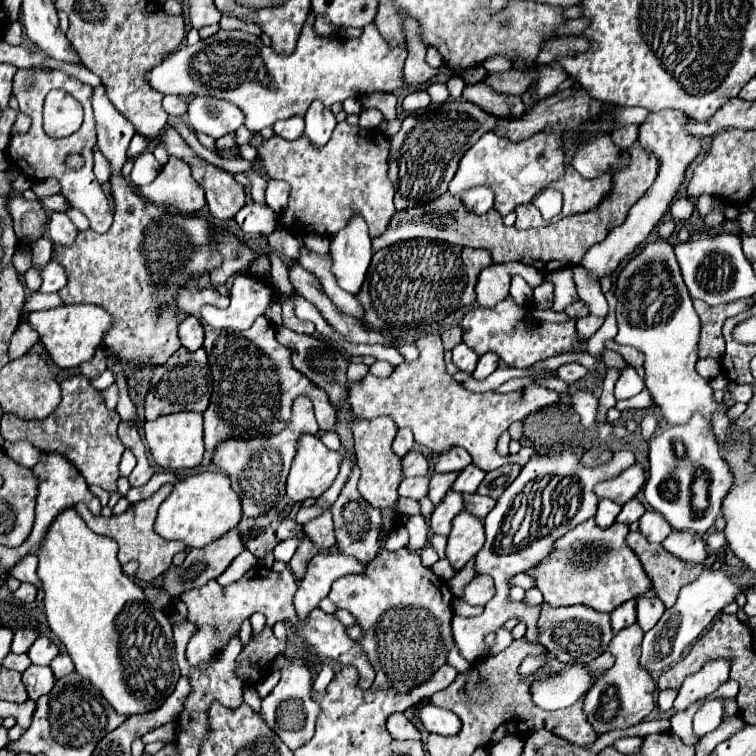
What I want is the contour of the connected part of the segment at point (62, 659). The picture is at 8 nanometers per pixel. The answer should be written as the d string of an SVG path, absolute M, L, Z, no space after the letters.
M60 652L52 662L50 662L50 668L54 672L54 678L62 678L70 672L74 672L74 662L72 658L66 654L66 652Z

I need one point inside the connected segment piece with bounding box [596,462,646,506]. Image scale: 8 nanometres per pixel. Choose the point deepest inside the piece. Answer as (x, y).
(626, 485)

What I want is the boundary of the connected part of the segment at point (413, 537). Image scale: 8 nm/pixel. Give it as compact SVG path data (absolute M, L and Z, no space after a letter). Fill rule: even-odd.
M421 514L410 516L408 519L408 532L410 532L410 550L420 550L424 548L426 540L428 540L428 526L424 522Z

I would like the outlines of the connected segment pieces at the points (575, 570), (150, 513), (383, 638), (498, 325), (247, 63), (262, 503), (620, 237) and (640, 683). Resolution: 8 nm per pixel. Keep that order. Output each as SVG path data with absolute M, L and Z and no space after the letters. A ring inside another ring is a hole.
M590 518L582 524L578 524L576 528L572 528L570 532L566 532L562 538L558 538L554 542L554 550L550 552L550 556L544 558L544 562L540 562L540 566L526 570L526 574L534 578L536 588L544 594L544 602L548 602L550 606L586 604L598 612L610 614L614 608L618 608L626 600L636 600L638 596L642 596L644 592L648 592L652 588L652 580L644 572L638 556L628 548L628 544L624 540L626 534L628 534L628 526L620 524L618 560L596 560L592 564L592 568L586 568L580 562L578 552L586 544L606 544L606 530L598 528L594 518Z
M164 484L156 494L152 494L150 498L146 500L140 500L136 504L132 504L124 514L120 516L110 516L110 518L104 518L104 516L94 516L86 504L78 504L76 510L80 512L80 516L84 518L84 522L88 524L90 530L94 530L96 534L102 534L102 536L108 536L112 540L118 542L120 546L120 552L118 552L118 560L120 564L126 564L130 560L136 560L138 562L138 572L134 574L138 580L144 580L144 582L152 582L156 580L158 576L162 576L170 564L172 564L172 556L176 552L182 552L186 550L186 544L184 542L172 542L172 540L164 540L160 538L156 532L154 532L154 520L156 520L156 512L158 512L158 506L164 502L164 498L168 498L168 494L172 492L172 484Z
M406 548L398 552L380 552L380 556L368 564L368 570L364 574L342 576L336 580L328 598L338 608L348 610L356 618L356 624L362 628L362 638L358 644L364 648L368 662L376 670L372 688L392 686L398 692L406 692L412 690L412 686L426 682L442 664L446 664L448 650L454 646L450 632L450 620L454 616L450 606L450 590L444 580L440 582L440 578L430 568L422 566L416 552L410 552Z
M506 298L504 302L498 302L494 308L476 308L470 310L464 320L462 320L462 330L464 330L464 344L470 346L472 350L476 350L478 356L484 356L488 352L496 352L504 364L514 366L514 368L528 368L538 360L544 360L548 356L558 356L564 352L572 352L574 348L580 346L580 342L576 340L576 328L574 328L574 320L568 320L564 324L552 324L552 322L540 322L540 326L536 324L536 320L530 314L532 306L516 306L510 298Z
M310 10L298 38L296 50L292 54L276 54L270 46L264 46L258 36L252 36L242 30L218 30L214 36L200 40L194 46L182 46L176 52L168 54L158 66L146 74L146 82L158 90L160 94L176 94L176 96L214 96L220 100L228 100L236 104L244 112L244 126L250 132L260 132L266 126L272 126L276 120L286 120L292 116L304 116L312 100L322 100L326 108L334 102L344 102L346 98L354 96L360 98L370 92L394 92L396 88L404 86L404 60L406 60L406 46L390 48L388 42L380 36L376 24L368 24L358 38L350 40L336 40L332 36L318 36L314 32L315 15Z
M298 396L292 404L292 418L290 424L274 436L260 436L260 438L250 438L250 440L238 440L230 438L228 442L220 442L212 454L214 466L218 466L220 472L228 474L232 482L232 490L240 496L242 500L242 512L248 518L256 518L260 514L266 514L270 508L280 508L284 510L288 504L286 498L286 476L294 458L296 450L296 440L300 434L310 432L318 434L318 422L312 412L312 402L306 396Z
M660 110L660 112L648 114L648 118L640 124L640 136L638 136L640 144L642 144L648 152L652 152L652 154L656 154L656 156L660 158L660 172L658 172L658 178L656 178L656 182L648 188L648 192L630 208L630 214L628 214L626 222L624 222L622 226L614 228L614 230L608 234L608 238L606 238L604 242L592 246L592 248L584 254L580 266L586 270L588 278L600 280L600 278L604 278L606 274L612 274L612 272L618 268L618 264L620 264L628 254L632 254L638 244L642 244L642 242L650 236L650 232L654 230L654 226L660 222L660 218L662 218L664 212L668 210L670 200L674 200L674 196L676 196L680 184L684 182L684 172L686 172L688 164L690 164L690 162L698 156L698 152L700 152L700 140L698 140L696 136L690 136L690 134L684 130L684 124L686 124L688 120L690 120L690 118L688 118L684 112L680 112L680 110Z
M632 624L618 634L614 634L608 650L614 654L616 664L592 686L588 696L584 698L584 714L586 720L592 724L596 734L606 734L612 730L624 730L638 722L642 722L654 708L654 680L650 674L640 666L640 644L642 644L642 628Z

